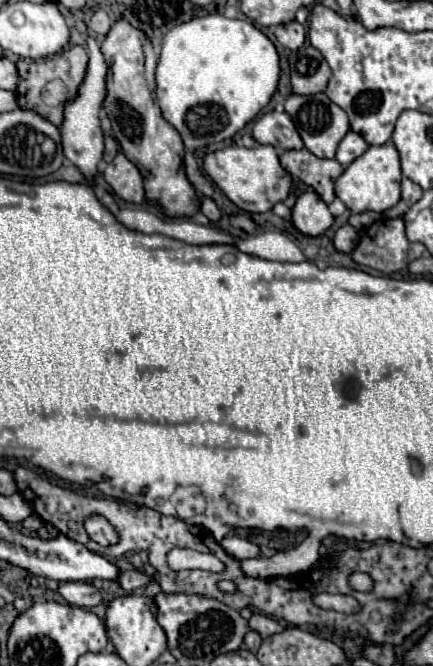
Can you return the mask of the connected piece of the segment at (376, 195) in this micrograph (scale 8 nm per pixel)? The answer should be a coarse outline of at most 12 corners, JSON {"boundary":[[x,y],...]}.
{"boundary":[[392,142],[370,146],[336,180],[352,214],[400,202]]}

